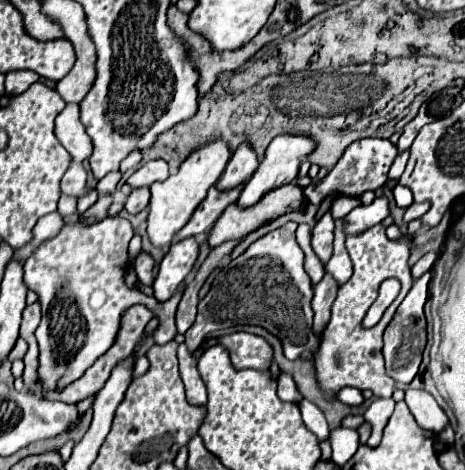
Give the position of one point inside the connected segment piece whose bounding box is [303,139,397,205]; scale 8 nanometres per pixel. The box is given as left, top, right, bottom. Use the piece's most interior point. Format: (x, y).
(364, 166)

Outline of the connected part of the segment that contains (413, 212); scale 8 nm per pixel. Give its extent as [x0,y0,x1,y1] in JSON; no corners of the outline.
[405,201,429,223]

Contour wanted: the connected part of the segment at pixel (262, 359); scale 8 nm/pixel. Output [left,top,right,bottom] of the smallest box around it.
[219,333,273,369]

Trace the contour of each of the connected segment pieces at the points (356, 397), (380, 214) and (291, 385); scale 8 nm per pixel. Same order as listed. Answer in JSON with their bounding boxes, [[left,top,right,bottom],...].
[[339,387,365,407],[345,195,389,235],[277,371,303,403]]

